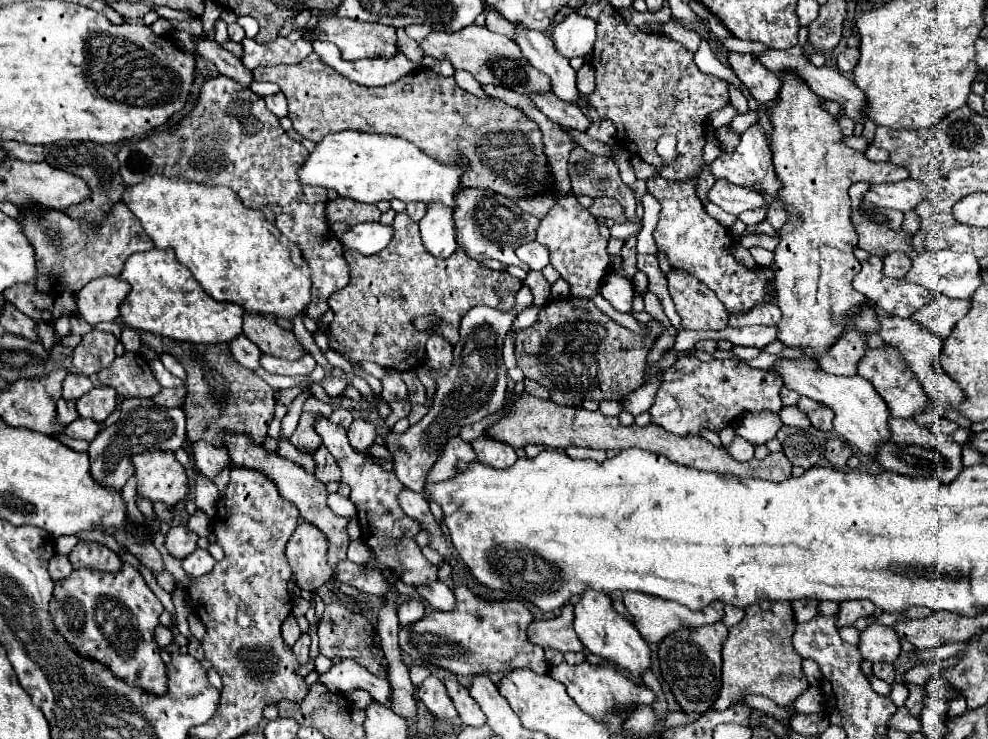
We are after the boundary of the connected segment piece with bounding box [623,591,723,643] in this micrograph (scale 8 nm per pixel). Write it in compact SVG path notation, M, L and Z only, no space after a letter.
M627 591L623 593L623 603L629 609L629 613L635 619L635 627L639 629L639 633L643 635L643 639L647 643L659 643L663 637L667 637L671 631L679 629L679 627L699 627L699 625L711 625L715 621L719 621L723 617L723 603L715 601L709 603L705 609L699 611L691 611L675 601L665 601L647 593L635 593L635 591Z

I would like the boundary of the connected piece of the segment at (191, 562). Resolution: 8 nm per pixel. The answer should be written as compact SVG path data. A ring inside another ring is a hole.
M195 549L187 559L183 559L183 569L189 577L201 577L215 565L215 559L207 549Z

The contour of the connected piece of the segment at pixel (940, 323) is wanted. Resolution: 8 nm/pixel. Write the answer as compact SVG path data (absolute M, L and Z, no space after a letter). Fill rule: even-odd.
M937 295L923 309L913 313L913 319L931 333L945 339L955 327L955 323L969 313L969 309L971 309L969 299L951 299L947 295Z

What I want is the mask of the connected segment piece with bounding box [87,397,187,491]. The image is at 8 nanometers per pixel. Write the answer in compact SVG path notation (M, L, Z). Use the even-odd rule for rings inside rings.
M123 399L119 405L121 417L115 425L105 427L91 443L89 457L91 457L91 475L95 481L99 481L105 487L115 487L121 491L121 487L127 483L127 479L135 473L135 467L131 463L131 455L143 453L147 449L171 449L177 451L183 447L187 439L185 431L185 413L183 409L167 409L159 407L153 399Z

